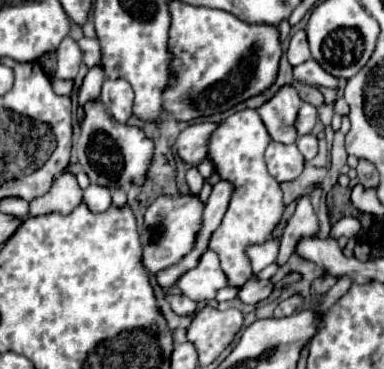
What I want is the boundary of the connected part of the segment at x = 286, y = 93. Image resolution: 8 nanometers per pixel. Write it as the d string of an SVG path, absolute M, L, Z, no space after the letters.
M288 85L288 87L282 87L274 95L274 99L270 99L258 109L272 141L288 145L298 139L296 115L298 115L300 105L302 105L302 99L298 97L296 89Z

